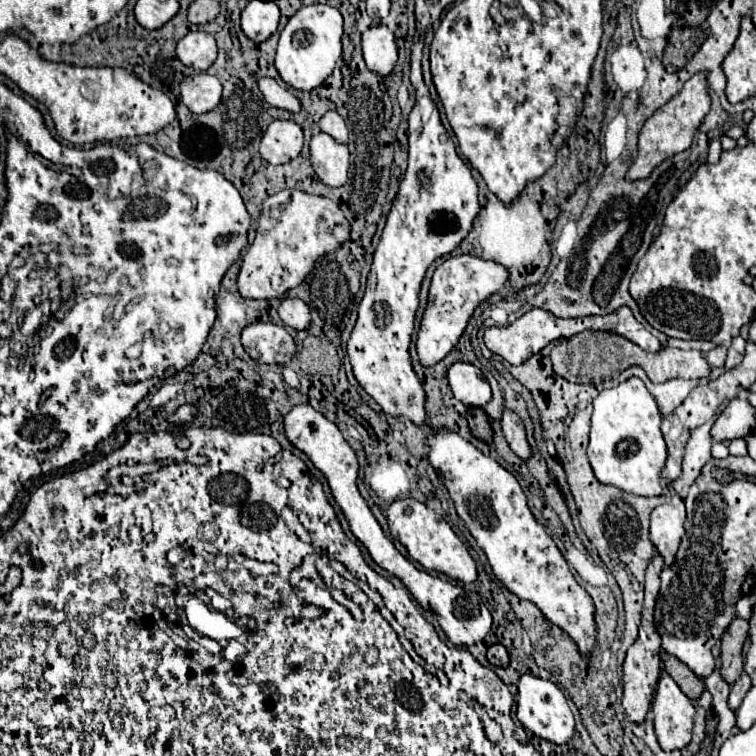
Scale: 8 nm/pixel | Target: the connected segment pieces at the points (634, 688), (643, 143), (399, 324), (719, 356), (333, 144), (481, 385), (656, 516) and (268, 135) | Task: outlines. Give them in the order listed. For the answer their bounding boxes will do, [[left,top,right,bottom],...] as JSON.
[[621,554,663,724],[627,72,711,180],[347,35,479,424],[705,346,727,368],[311,132,349,186],[447,362,491,406],[651,488,685,566],[259,120,303,164]]

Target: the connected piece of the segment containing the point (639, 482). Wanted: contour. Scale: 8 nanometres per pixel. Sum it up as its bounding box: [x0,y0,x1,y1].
[589,376,667,496]

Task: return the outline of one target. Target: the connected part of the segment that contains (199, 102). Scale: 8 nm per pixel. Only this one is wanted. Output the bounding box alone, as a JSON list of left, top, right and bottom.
[181,72,221,114]

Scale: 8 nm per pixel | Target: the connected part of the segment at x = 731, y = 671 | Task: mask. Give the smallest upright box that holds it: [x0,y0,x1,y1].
[721,618,749,684]

